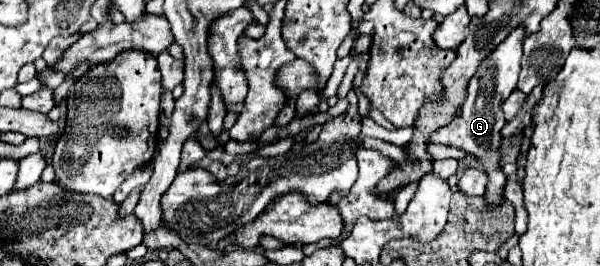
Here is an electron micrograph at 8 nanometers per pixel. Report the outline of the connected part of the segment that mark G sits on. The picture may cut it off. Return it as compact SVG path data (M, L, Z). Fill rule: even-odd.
M516 28L478 68L474 78L468 84L468 98L462 106L462 114L448 126L436 130L430 138L432 142L438 144L448 144L454 148L462 148L468 154L472 154L482 170L488 176L484 200L488 206L500 206L504 202L504 186L506 186L506 174L502 172L502 154L500 154L500 130L506 124L504 114L502 114L502 102L516 90L518 74L520 74L520 58L522 58L522 40L524 40L524 30Z

